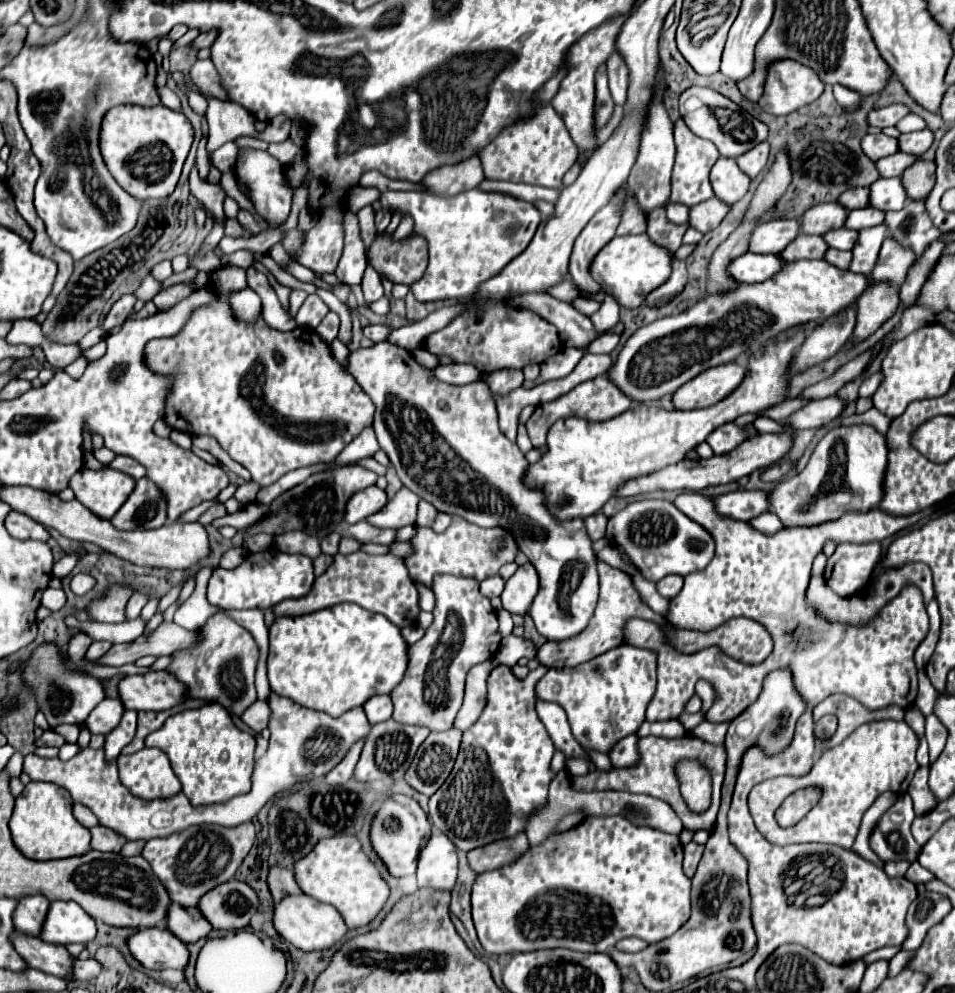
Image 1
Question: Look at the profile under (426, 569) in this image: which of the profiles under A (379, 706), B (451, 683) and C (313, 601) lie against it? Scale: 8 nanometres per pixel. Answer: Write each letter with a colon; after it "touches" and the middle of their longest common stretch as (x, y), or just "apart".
A: apart
B: touches (454, 575)
C: touches (408, 571)

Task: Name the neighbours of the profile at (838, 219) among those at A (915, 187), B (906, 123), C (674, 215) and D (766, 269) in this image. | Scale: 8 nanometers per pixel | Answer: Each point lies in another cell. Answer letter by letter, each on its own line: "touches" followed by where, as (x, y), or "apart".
A: apart
B: apart
C: apart
D: apart

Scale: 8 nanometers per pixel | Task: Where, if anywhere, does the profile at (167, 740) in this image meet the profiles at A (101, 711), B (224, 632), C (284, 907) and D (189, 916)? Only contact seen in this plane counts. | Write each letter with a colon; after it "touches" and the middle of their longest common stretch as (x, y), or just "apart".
A: apart
B: touches (222, 706)
C: apart
D: apart

